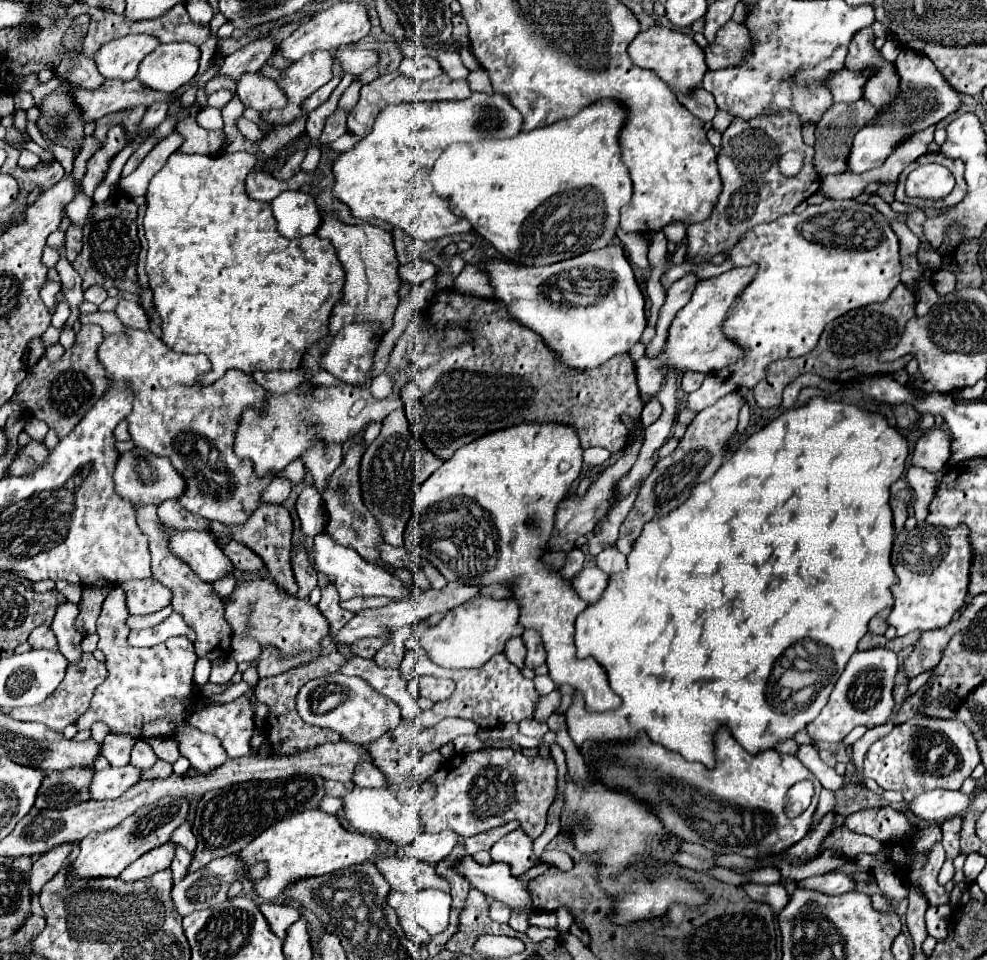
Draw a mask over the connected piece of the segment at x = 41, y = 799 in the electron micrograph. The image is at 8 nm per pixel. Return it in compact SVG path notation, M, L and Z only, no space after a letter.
M46 771L34 807L54 809L88 801L86 785L90 785L92 773L94 771Z

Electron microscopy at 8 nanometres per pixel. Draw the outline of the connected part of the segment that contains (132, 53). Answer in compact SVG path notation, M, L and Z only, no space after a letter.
M126 35L104 43L94 55L94 63L104 79L130 81L136 77L140 61L156 47L158 39L152 35Z

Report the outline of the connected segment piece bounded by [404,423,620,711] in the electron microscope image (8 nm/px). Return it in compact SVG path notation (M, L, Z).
M524 423L506 431L496 431L494 435L484 435L482 439L458 449L452 459L442 463L442 467L420 485L414 501L414 515L406 525L404 547L422 559L428 559L442 575L446 575L448 581L470 585L512 583L514 597L522 607L522 625L526 629L536 629L544 639L548 653L546 665L552 681L556 685L566 683L580 689L588 709L606 711L620 705L618 695L614 695L608 687L606 671L592 657L578 659L576 647L572 645L572 623L588 607L588 603L576 595L570 581L564 581L560 573L550 571L540 559L546 553L546 541L552 535L558 503L568 495L572 481L580 475L580 469L582 447L572 427Z

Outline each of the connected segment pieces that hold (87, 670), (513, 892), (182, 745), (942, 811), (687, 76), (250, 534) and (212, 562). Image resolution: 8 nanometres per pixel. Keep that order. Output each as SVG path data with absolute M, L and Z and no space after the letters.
M84 653L82 661L78 665L68 665L68 673L64 677L64 681L58 685L58 689L54 691L54 695L50 695L42 705L36 707L22 707L22 709L14 709L10 713L10 717L14 719L22 719L22 721L36 721L36 723L44 723L54 731L64 731L66 725L76 723L78 717L86 711L86 707L90 705L90 699L96 691L96 687L106 679L106 667L104 663L98 663L94 659L94 655Z
M462 855L456 861L456 871L470 883L472 889L478 889L486 897L510 905L512 909L532 905L526 883L512 877L506 863L480 865L472 855Z
M190 725L180 727L174 735L174 741L178 743L180 755L186 757L190 761L190 767L198 773L210 773L228 761L226 751L222 751L218 739L214 739L212 735L204 735Z
M934 789L918 795L912 803L908 803L908 813L914 817L914 821L942 823L950 817L960 815L968 807L968 803L970 795L964 795L960 791Z
M654 25L646 29L644 33L638 33L636 39L628 47L630 59L640 65L640 67L652 67L656 75L674 91L680 91L684 95L692 93L696 87L702 85L702 77L706 73L706 63L704 63L704 51L696 45L696 41L690 35L676 33L668 27Z
M260 505L248 517L246 523L242 523L242 525L224 525L224 523L216 521L216 523L212 523L210 531L212 531L214 537L232 537L234 541L240 541L246 547L254 549L254 553L258 553L262 557L262 561L266 563L268 573L274 579L274 583L284 587L288 593L296 595L298 585L296 585L296 579L294 579L294 573L292 573L292 567L290 567L290 557L292 557L292 553L290 553L292 551L292 543L290 543L292 517L282 505Z
M164 527L170 535L170 551L190 565L190 569L206 583L216 583L218 579L232 575L234 565L222 553L218 543L206 531L176 531L172 527Z

